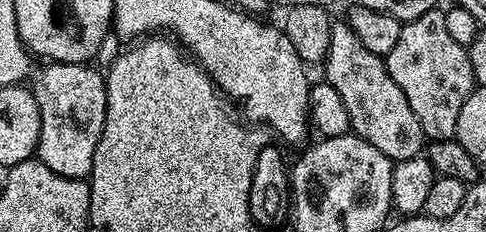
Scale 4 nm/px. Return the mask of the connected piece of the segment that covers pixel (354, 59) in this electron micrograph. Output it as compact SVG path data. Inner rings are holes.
M334 23L323 71L324 83L335 86L339 98L343 98L343 106L347 106L352 135L363 138L394 162L422 155L427 137L423 126L419 126L419 118L415 118L415 110L407 103L407 94L395 86L395 78L385 69L384 59L371 54L355 38L355 30L351 30L349 23Z

